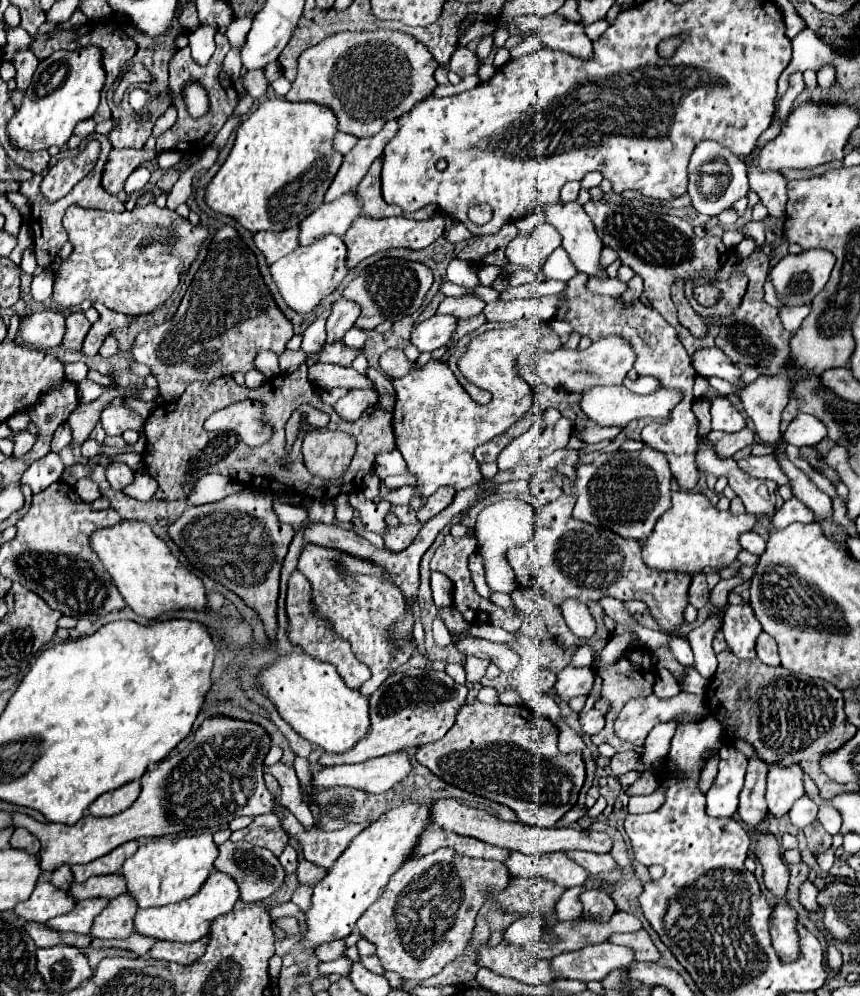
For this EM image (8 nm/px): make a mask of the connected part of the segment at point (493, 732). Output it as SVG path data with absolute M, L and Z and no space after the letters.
M472 702L460 710L460 714L456 716L456 724L446 732L446 736L442 736L436 742L424 744L416 750L416 760L428 766L436 776L446 780L448 784L454 784L472 794L490 798L512 808L522 824L550 828L576 804L586 774L582 754L560 754L556 744L558 728L532 708L504 704L488 706L482 702Z

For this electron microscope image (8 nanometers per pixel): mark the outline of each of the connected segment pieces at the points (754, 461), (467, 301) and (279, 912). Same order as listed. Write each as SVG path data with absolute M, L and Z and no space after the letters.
M768 454L768 456L748 456L746 460L738 462L740 468L744 468L750 476L754 478L762 478L762 480L774 480L778 486L788 484L788 476L782 472L776 454Z
M464 294L464 296L458 296L458 298L444 298L438 306L438 314L452 314L460 320L468 320L472 316L482 314L484 306L486 306L486 302L480 300L478 296Z
M286 902L284 906L276 906L276 908L272 908L272 910L270 910L270 916L272 916L272 920L276 920L276 918L280 918L280 916L294 916L294 918L298 920L298 924L300 924L300 932L304 934L304 930L306 930L304 912L302 912L294 902Z

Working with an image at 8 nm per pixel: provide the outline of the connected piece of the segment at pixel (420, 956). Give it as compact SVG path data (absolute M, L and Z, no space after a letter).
M436 850L432 854L420 856L416 860L406 862L388 884L384 896L372 904L356 922L356 930L360 936L376 944L376 956L380 958L384 970L394 970L400 978L410 980L424 980L438 974L448 962L456 960L464 954L470 944L470 936L474 930L474 918L480 906L486 902L484 890L486 888L504 888L508 882L508 868L498 860L482 860L462 856L454 850Z

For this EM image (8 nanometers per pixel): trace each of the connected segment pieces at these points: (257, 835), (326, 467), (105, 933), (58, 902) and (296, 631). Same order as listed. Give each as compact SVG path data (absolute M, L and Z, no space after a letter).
M264 814L256 816L250 826L233 831L229 839L232 842L244 840L254 846L268 848L276 856L280 856L280 852L288 845L289 836L283 830L280 818L276 814Z
M306 432L302 454L304 464L312 476L322 480L336 480L344 476L350 466L354 456L354 440L344 432Z
M122 894L102 910L90 930L96 938L128 938L134 932L134 914L138 910L132 894Z
M42 880L36 884L32 896L28 900L20 902L14 910L24 920L44 924L44 922L48 922L60 914L72 912L74 906L76 906L76 900L70 896L70 892L60 890L54 884Z
M294 570L292 576L290 576L290 582L288 582L288 596L286 596L286 612L288 612L288 618L290 618L288 638L294 644L298 644L306 654L310 654L310 656L314 656L322 662L332 664L338 670L338 674L344 678L346 686L358 690L370 678L370 670L352 656L352 650L350 650L348 642L332 636L332 630L326 624L322 624L320 618L314 616L310 598L312 598L312 588L308 584L308 578L302 576L298 570Z

